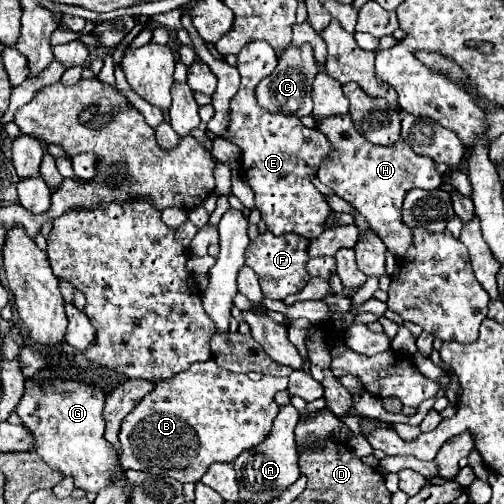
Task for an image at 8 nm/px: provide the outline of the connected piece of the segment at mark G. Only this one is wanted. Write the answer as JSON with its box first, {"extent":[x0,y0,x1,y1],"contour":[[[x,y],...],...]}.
{"extent":[15,380,129,498],"contour":[[[49,380],[49,382],[27,382],[25,394],[15,408],[23,424],[35,436],[35,452],[53,470],[75,480],[75,488],[85,492],[101,492],[111,482],[121,482],[129,498],[129,484],[125,484],[125,472],[119,468],[117,450],[105,440],[103,420],[105,394],[89,384],[77,380]]]}

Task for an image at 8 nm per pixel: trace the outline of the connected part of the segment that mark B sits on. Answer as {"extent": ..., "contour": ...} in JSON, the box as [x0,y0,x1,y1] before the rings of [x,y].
{"extent":[121,360,287,482],"contour":[[[213,360],[197,362],[189,370],[157,382],[157,388],[145,396],[133,412],[129,412],[121,424],[121,466],[125,470],[141,470],[153,476],[167,476],[179,482],[199,482],[213,462],[233,462],[241,452],[255,448],[273,428],[273,418],[279,412],[273,400],[275,392],[287,388],[287,378],[263,376],[259,382],[247,378],[247,374],[233,374],[223,368],[215,368]]]}

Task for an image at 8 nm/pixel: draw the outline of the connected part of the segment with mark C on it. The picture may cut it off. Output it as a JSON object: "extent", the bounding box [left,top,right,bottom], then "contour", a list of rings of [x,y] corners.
{"extent":[255,46,317,118],"contour":[[[301,46],[301,48],[285,48],[283,54],[279,56],[277,68],[257,84],[255,98],[261,102],[261,108],[269,112],[281,112],[281,114],[293,114],[297,118],[303,118],[311,114],[313,102],[311,102],[311,82],[317,76],[317,64],[313,60],[313,50],[311,46]]]}

